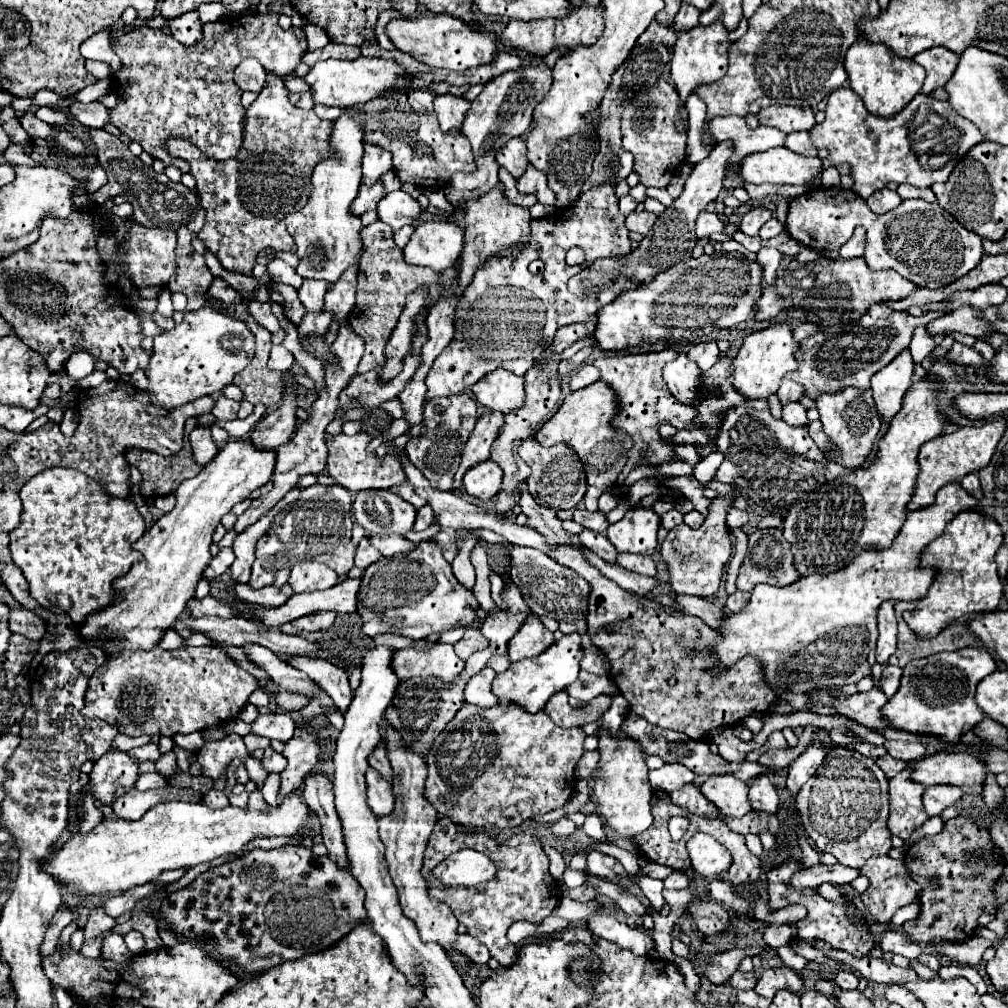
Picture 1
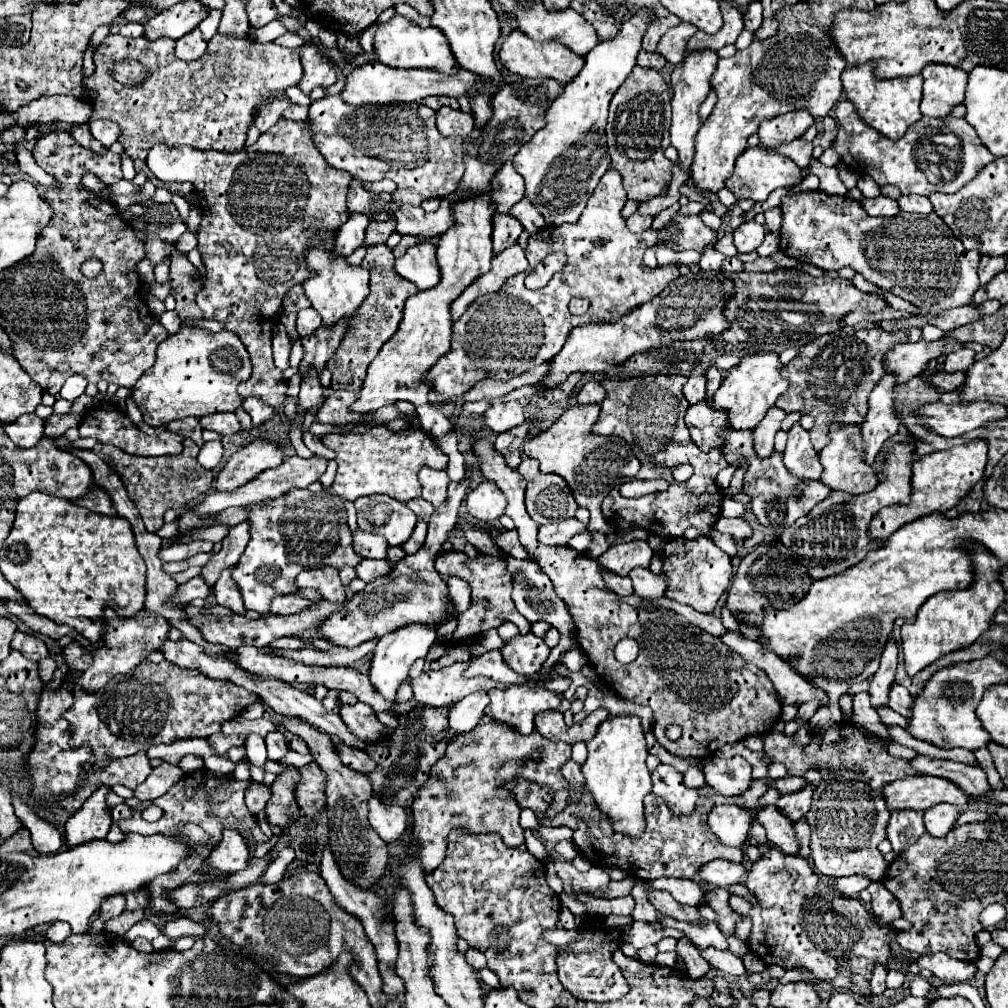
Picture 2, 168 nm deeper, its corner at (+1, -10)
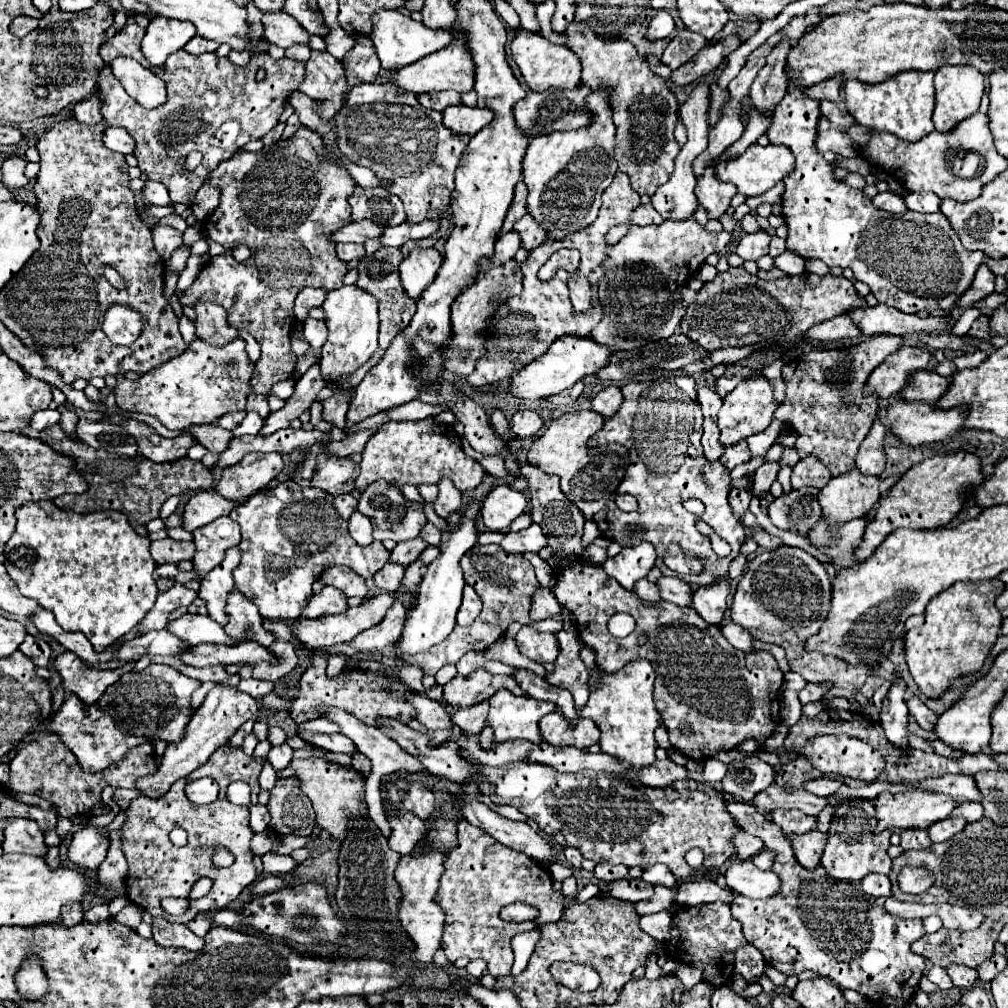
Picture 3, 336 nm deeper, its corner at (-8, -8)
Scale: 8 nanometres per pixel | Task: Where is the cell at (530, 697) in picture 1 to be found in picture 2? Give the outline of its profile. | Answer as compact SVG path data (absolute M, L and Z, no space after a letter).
M537 673L537 677L533 679L527 679L525 683L521 685L509 685L505 689L491 689L489 691L489 699L491 703L485 707L485 715L491 715L495 721L499 723L507 723L507 725L513 725L519 729L521 735L531 735L531 731L535 729L535 715L539 711L547 711L547 709L559 709L561 701L565 699L563 693L557 693L557 691L549 691L545 687L545 683L549 683L553 677L557 677L557 673L549 673L549 677L543 677L541 673Z

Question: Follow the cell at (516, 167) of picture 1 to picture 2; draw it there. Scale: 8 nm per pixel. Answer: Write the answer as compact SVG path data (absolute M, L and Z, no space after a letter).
M507 161L499 171L497 175L493 177L491 181L491 187L493 187L493 201L497 205L497 211L499 213L509 213L509 209L523 199L523 193L525 193L525 187L523 187L523 177L515 171L513 163Z

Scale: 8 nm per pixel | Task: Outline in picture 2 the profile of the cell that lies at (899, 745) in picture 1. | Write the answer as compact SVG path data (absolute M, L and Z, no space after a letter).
M913 757L909 763L917 767L917 773L925 775L935 775L935 777L945 777L953 783L957 783L967 795L973 795L981 799L985 793L991 793L989 781L985 779L985 771L981 767L971 767L955 761L939 761L939 759L929 759L929 757Z

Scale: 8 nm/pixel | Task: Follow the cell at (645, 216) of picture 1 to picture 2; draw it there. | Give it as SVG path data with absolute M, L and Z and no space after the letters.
M633 213L629 219L627 219L627 227L629 231L633 233L643 233L651 227L653 223L653 217L647 217L647 215L639 215L639 213Z

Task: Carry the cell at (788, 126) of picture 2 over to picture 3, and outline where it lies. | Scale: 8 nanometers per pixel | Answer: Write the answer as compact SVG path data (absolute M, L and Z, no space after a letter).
M788 87L784 99L776 105L772 125L768 127L768 139L776 145L786 145L796 163L790 177L784 179L786 191L782 195L782 217L788 227L786 249L804 257L804 259L822 259L828 267L850 267L854 277L870 287L880 303L896 307L904 313L918 313L918 311L952 311L958 297L970 287L974 273L982 263L980 251L966 251L950 227L948 219L942 213L922 215L914 211L906 211L904 215L892 215L888 211L880 211L872 205L872 201L862 193L862 189L854 189L844 181L834 177L834 167L828 163L818 149L814 149L816 125L820 119L818 101L806 97L802 89Z

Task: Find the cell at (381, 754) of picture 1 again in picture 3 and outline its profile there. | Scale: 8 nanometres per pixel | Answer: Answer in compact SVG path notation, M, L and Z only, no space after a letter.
M298 729L298 737L302 737L310 745L316 745L316 747L322 747L322 749L334 751L334 753L352 755L356 751L354 743L348 737L344 737L342 733L324 735L324 733L314 733L314 731L306 731L306 729Z

